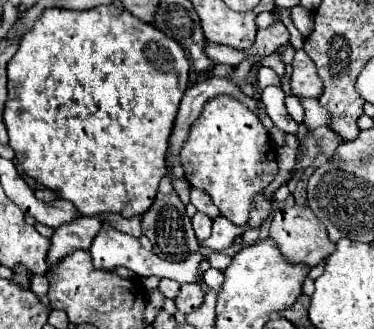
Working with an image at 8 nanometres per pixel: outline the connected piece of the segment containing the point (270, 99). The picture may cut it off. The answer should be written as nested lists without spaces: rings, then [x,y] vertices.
[[[266,86],[260,94],[260,100],[264,104],[264,110],[266,114],[272,118],[274,126],[284,130],[284,132],[290,132],[290,134],[296,134],[298,130],[298,124],[290,118],[290,114],[286,112],[286,106],[284,106],[284,90],[280,86]]]

